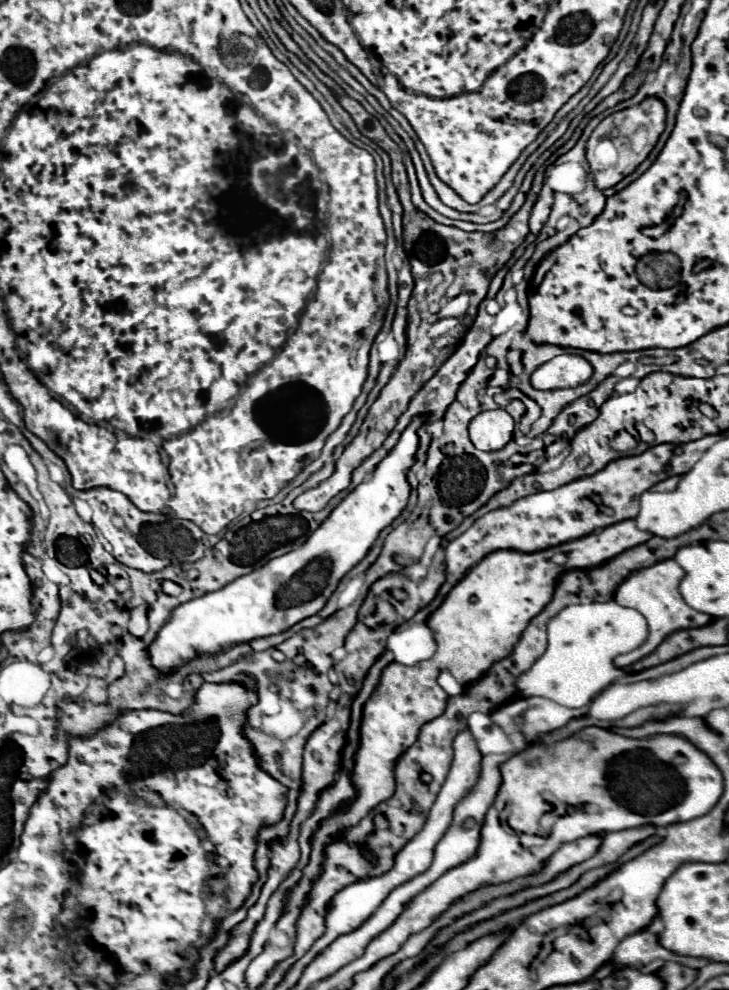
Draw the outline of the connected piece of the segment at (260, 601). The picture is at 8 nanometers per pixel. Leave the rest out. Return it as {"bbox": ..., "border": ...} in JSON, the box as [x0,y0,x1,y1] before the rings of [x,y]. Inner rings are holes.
{"bbox":[148,416,424,676],"border":[[[418,416],[404,430],[400,442],[376,466],[372,478],[354,488],[300,548],[270,560],[266,566],[236,578],[232,584],[216,592],[208,592],[174,608],[170,620],[160,628],[158,636],[148,646],[150,662],[160,676],[168,676],[202,654],[222,654],[236,644],[280,634],[322,610],[340,578],[368,554],[380,530],[390,526],[392,520],[404,510],[410,496],[404,468],[414,464],[414,454],[418,450],[416,430],[422,422],[424,416]]]}

